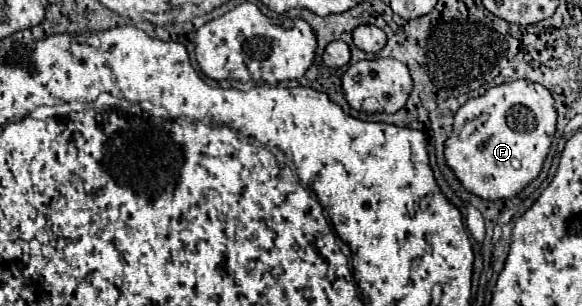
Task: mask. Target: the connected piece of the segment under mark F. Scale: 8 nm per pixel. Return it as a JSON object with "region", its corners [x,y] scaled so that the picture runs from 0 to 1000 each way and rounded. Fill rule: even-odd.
{"region":[[[883,261],[849,288],[838,288],[821,320],[804,327],[790,359],[780,373],[777,438],[763,464],[763,516],[766,542],[780,562],[787,595],[797,608],[801,627],[825,641],[828,654],[863,654],[880,647],[893,621],[900,621],[931,556],[931,536],[945,497],[948,451],[955,431],[955,353],[948,307],[921,268],[907,261]],[[880,359],[880,418],[873,412],[873,366]]]}

